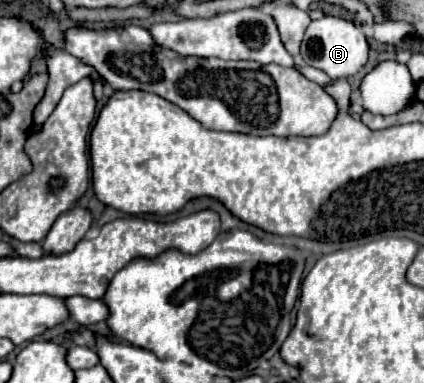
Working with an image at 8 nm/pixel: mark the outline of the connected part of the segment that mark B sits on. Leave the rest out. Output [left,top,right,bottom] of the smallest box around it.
[300,16,368,78]

